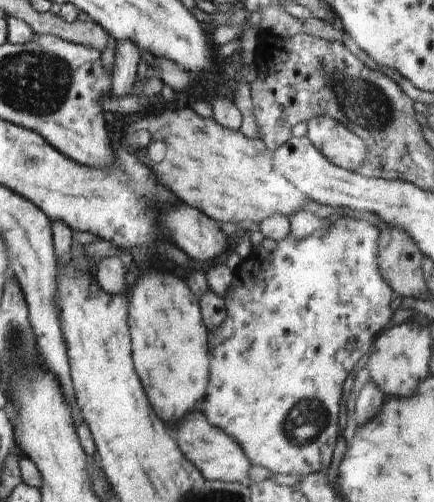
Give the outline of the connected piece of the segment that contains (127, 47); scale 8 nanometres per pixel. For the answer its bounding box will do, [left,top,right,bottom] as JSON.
[111,41,141,98]

